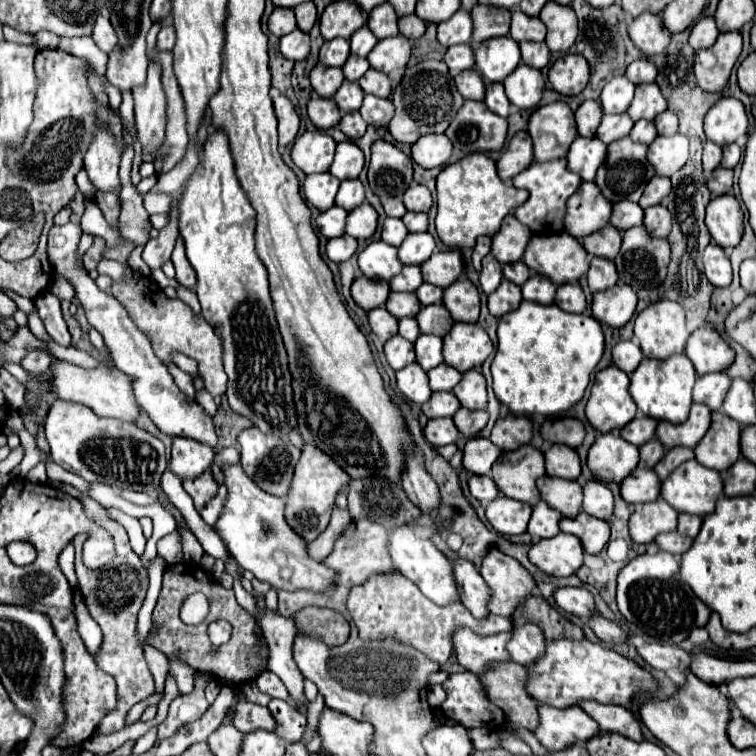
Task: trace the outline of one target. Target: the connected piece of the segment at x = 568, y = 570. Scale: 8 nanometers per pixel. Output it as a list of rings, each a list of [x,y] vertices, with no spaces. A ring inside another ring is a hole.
[[[559,533],[551,539],[541,539],[529,549],[529,561],[543,573],[553,577],[569,577],[583,567],[585,551],[575,535]]]

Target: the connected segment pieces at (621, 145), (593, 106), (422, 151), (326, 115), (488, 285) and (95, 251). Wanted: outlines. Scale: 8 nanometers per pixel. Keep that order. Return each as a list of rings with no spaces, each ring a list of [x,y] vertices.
[[[623,137],[619,141],[613,141],[607,147],[607,157],[597,171],[595,183],[599,185],[603,197],[607,197],[607,201],[611,201],[611,203],[617,203],[623,199],[639,201],[639,197],[643,195],[643,189],[645,189],[647,181],[651,181],[651,177],[655,177],[655,169],[647,161],[647,145],[635,143],[629,137]]]
[[[583,101],[579,109],[575,111],[575,121],[577,121],[577,131],[581,137],[595,137],[595,131],[601,123],[603,111],[597,101]]]
[[[423,135],[411,145],[411,149],[415,163],[419,163],[423,169],[433,169],[447,165],[453,145],[447,141],[447,135]]]
[[[319,95],[311,97],[311,101],[307,103],[307,115],[317,129],[331,129],[341,119],[341,111],[335,105],[335,101],[333,99],[323,99]]]
[[[487,255],[487,257],[483,259],[481,289],[489,295],[489,293],[493,293],[493,291],[499,287],[501,279],[503,279],[503,273],[501,273],[501,263],[499,263],[499,261],[495,261],[495,257],[493,257],[493,255]]]
[[[94,236],[91,249],[83,255],[83,265],[85,265],[85,269],[87,269],[87,271],[93,271],[93,269],[97,267],[97,263],[101,261],[103,247],[105,247],[105,239],[103,239],[103,237]]]

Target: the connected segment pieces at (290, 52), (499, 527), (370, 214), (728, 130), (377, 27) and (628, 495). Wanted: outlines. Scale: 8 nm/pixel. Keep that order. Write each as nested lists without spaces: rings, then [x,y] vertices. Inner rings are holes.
[[[295,29],[281,39],[281,55],[291,61],[301,61],[309,55],[309,35]]]
[[[499,495],[485,511],[491,527],[503,535],[521,535],[527,531],[531,505]]]
[[[361,203],[357,209],[349,211],[347,215],[347,235],[355,239],[369,239],[377,229],[377,211],[371,203]]]
[[[721,97],[705,117],[705,135],[717,145],[731,145],[747,133],[747,111],[735,97]]]
[[[383,3],[379,7],[375,7],[369,13],[369,21],[367,27],[373,31],[373,35],[377,39],[387,39],[387,37],[395,37],[399,33],[397,29],[397,13],[393,9],[391,3]]]
[[[637,467],[633,473],[621,483],[621,497],[627,503],[649,503],[657,501],[661,491],[661,481],[653,469]]]

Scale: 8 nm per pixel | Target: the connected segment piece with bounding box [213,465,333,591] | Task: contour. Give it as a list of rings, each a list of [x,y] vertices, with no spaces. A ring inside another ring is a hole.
[[[223,465],[227,501],[221,509],[217,525],[213,529],[235,557],[241,569],[249,569],[257,579],[267,581],[275,589],[315,589],[323,591],[331,585],[333,571],[323,563],[311,561],[307,557],[307,543],[285,523],[281,497],[269,495],[251,483],[251,477],[243,473],[241,465]]]

